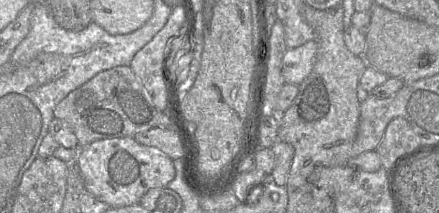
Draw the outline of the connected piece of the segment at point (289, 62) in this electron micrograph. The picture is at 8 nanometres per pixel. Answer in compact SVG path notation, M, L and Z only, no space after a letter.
M316 40L287 49L282 59L282 76L285 83L299 86L312 71L316 55Z

